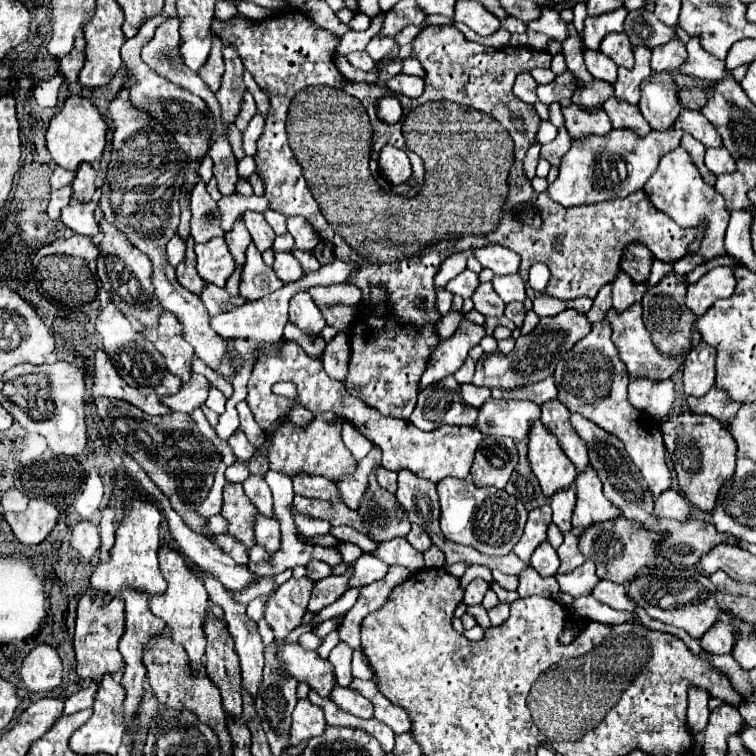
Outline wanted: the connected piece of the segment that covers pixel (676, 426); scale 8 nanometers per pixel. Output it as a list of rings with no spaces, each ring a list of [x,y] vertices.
[[[691,411],[665,417],[661,421],[661,433],[685,497],[701,511],[711,511],[721,485],[735,473],[737,445],[733,435],[725,429],[721,421],[713,419],[711,415],[699,415]]]

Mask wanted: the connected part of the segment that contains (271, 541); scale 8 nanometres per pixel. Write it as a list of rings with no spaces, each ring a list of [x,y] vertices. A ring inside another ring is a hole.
[[[259,515],[255,529],[257,529],[257,543],[259,545],[265,545],[265,549],[269,553],[279,551],[279,547],[281,547],[281,525],[277,521],[267,519],[265,515]]]

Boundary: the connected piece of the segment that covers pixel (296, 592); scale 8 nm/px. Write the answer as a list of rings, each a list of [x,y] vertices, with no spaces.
[[[309,577],[289,579],[267,601],[265,619],[275,631],[275,639],[287,639],[287,635],[301,625],[313,585],[315,581]]]

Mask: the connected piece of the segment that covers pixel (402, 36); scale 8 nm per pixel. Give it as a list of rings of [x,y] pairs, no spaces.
[[[409,25],[409,27],[405,27],[397,37],[395,37],[395,41],[399,43],[399,45],[407,45],[421,33],[421,29],[423,27],[417,27],[417,25]]]

